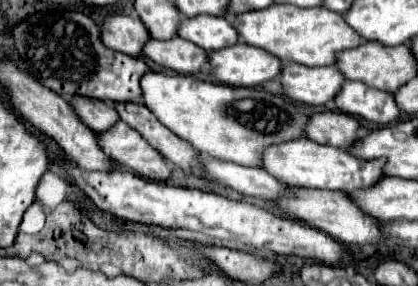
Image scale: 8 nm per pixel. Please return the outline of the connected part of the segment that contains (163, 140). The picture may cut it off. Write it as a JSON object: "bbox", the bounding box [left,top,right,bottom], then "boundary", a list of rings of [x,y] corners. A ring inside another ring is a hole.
{"bbox":[114,102,194,172],"boundary":[[[116,102],[114,108],[118,110],[120,120],[140,132],[140,136],[164,158],[168,158],[182,170],[192,172],[190,164],[194,164],[194,148],[190,148],[190,144],[186,144],[182,138],[174,136],[174,132],[170,132],[166,126],[162,126],[162,122],[144,104]]]}

